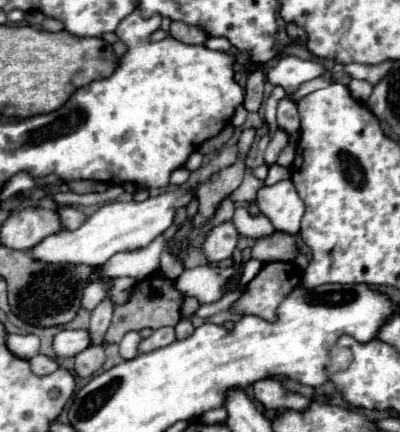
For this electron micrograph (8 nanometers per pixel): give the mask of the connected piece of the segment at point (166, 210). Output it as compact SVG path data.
M176 189L140 203L106 203L94 215L90 215L76 231L64 229L60 231L60 235L50 235L48 239L42 239L36 247L32 247L28 253L34 261L42 263L84 263L90 267L98 267L116 253L146 247L152 239L156 239L172 225L174 213L182 205L188 205L192 197L194 189Z

